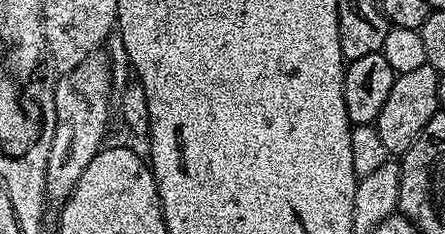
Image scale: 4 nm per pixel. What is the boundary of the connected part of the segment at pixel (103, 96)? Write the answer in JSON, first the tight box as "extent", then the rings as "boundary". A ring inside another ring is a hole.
{"extent":[46,51,114,203],"boundary":[[[97,51],[82,60],[74,70],[63,74],[56,82],[54,91],[54,111],[56,126],[54,127],[54,143],[50,147],[50,159],[46,163],[46,187],[49,198],[53,202],[63,203],[74,191],[78,179],[82,179],[82,171],[90,167],[90,159],[99,153],[105,144],[104,131],[108,127],[108,108],[114,105],[114,86],[107,52]]]}

